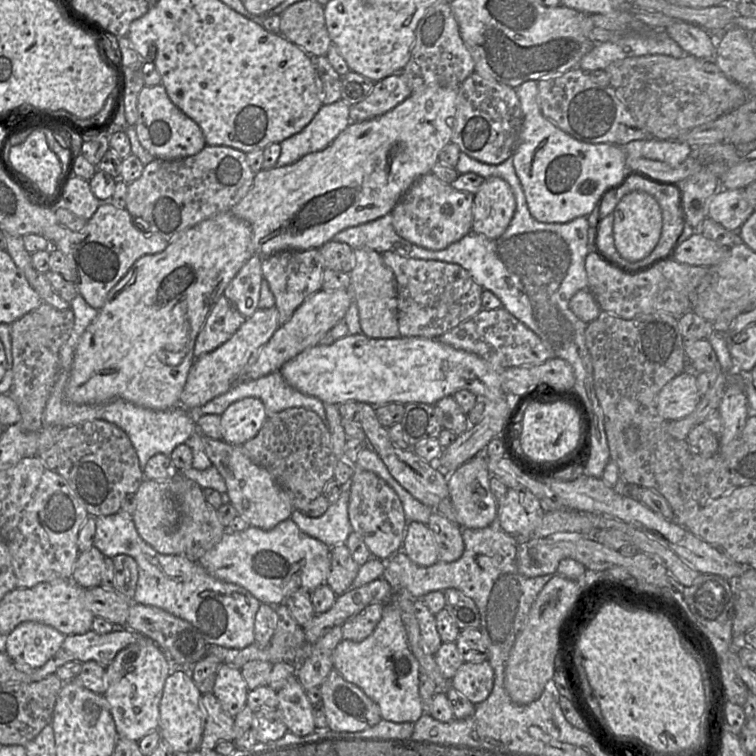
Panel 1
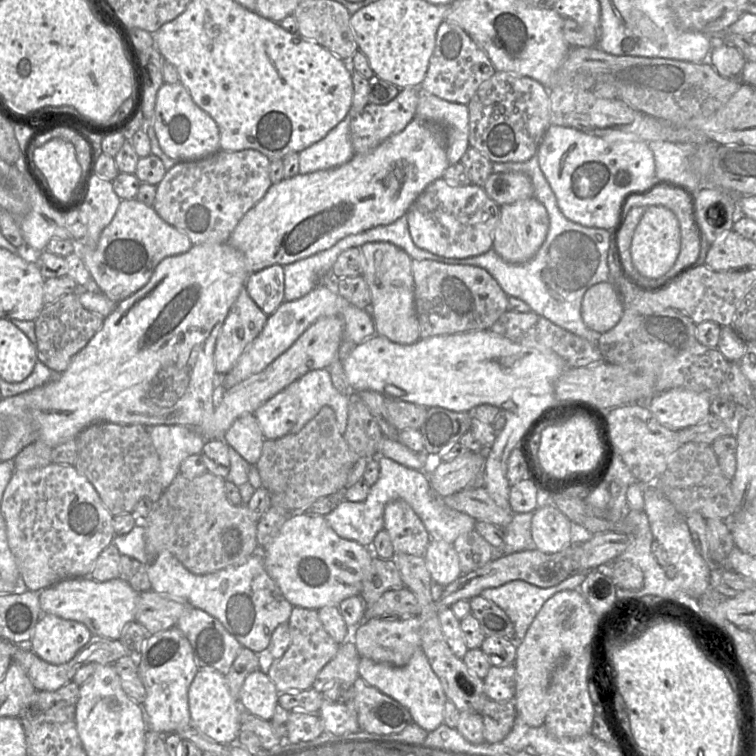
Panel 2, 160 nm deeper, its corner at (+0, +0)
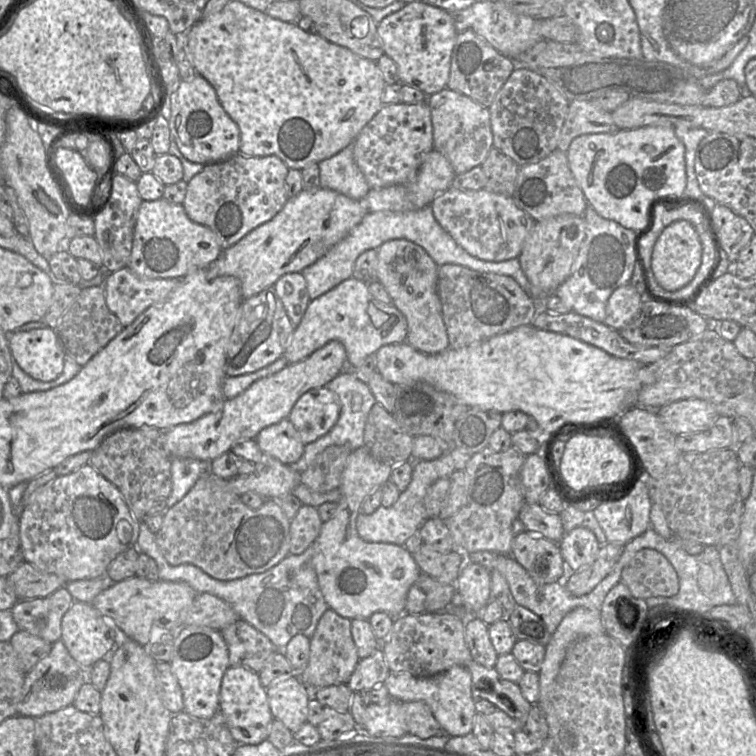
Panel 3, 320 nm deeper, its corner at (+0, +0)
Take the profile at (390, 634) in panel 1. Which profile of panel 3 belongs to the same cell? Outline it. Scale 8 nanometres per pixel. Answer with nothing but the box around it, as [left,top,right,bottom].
[383,666,477,736]

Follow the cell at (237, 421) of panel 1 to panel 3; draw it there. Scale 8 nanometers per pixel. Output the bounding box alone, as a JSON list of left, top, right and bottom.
[288,387,340,444]

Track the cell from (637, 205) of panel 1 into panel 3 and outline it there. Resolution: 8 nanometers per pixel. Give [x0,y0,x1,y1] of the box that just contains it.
[651,220,702,291]

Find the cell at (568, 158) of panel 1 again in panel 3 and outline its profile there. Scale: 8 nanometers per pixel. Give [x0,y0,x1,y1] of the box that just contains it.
[567,126,687,232]

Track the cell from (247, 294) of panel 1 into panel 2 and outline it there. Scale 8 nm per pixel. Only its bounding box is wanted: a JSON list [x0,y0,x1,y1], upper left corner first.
[244,265,285,315]

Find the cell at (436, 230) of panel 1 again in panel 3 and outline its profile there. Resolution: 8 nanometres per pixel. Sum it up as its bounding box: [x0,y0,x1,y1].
[430,187,535,261]

